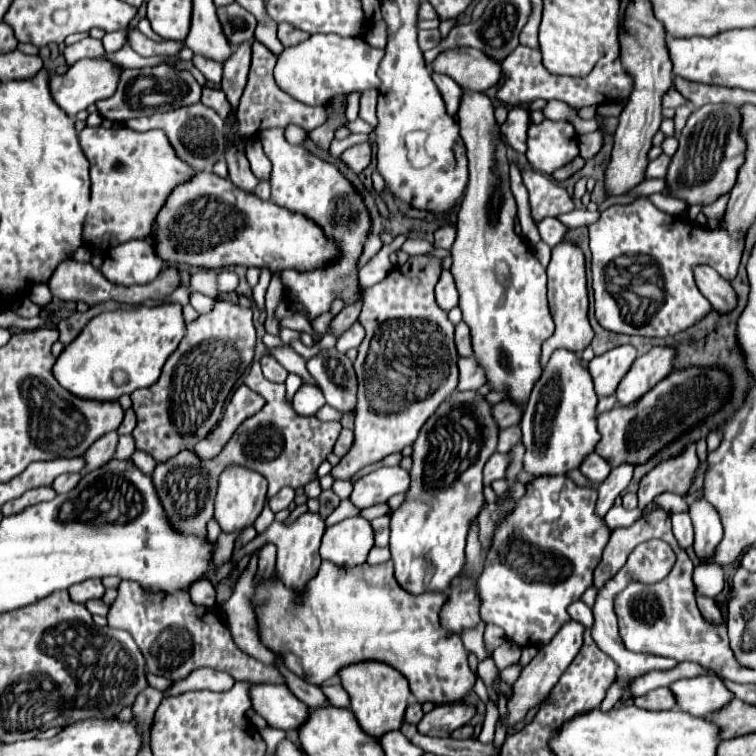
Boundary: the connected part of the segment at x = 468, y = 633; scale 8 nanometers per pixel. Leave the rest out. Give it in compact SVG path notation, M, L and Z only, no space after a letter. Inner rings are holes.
M480 621L480 623L478 623L476 627L472 627L472 629L462 629L464 647L466 647L468 651L472 651L472 653L478 657L478 661L486 659L486 649L484 649L484 641L482 641L484 627L486 627L486 625Z

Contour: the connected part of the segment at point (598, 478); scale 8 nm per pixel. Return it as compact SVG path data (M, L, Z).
M592 453L592 455L588 455L586 461L582 463L580 471L582 471L582 475L588 477L590 481L602 483L602 481L608 477L608 473L612 471L612 467L610 467L602 457L598 457L596 453Z

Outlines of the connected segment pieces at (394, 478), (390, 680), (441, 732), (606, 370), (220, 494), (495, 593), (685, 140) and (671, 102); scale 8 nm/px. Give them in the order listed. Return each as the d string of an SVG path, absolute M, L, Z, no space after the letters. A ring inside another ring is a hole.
M380 467L354 483L350 501L360 509L372 507L376 503L388 501L396 493L406 493L408 485L410 475L402 467Z
M354 663L340 671L342 687L350 697L350 709L356 715L360 727L374 739L380 739L388 731L398 731L402 727L404 711L410 701L410 689L406 679L398 675L386 663Z
M466 703L438 705L422 717L422 721L418 723L418 731L430 737L448 737L454 729L470 723L474 715L476 715L474 705L466 705Z
M620 345L606 351L600 357L594 357L588 363L588 371L592 375L598 397L606 397L616 391L618 383L628 373L634 359L636 359L636 349L632 345Z
M228 465L222 475L218 477L218 491L214 499L214 517L220 523L222 531L232 533L234 529L246 529L254 523L254 519L260 515L262 507L266 505L266 479L248 467L242 465Z
M536 477L526 485L526 495L516 501L514 511L494 529L484 571L478 577L480 619L484 623L502 627L508 641L524 647L548 643L560 627L570 621L566 609L592 585L592 573L602 557L606 539L610 537L610 529L594 515L594 505L596 491L592 487L576 485L570 477Z
M718 103L696 109L688 117L688 123L680 133L680 147L672 157L666 175L668 187L664 189L664 193L670 197L686 199L688 205L694 203L710 205L720 195L728 193L736 183L736 175L744 163L744 153L746 153L746 139L740 133L740 125L742 125L742 117L738 107L734 105ZM714 115L718 115L718 129Z
M674 87L664 95L664 101L662 101L662 105L664 107L680 107L680 105L688 105L688 99L686 97L682 97Z

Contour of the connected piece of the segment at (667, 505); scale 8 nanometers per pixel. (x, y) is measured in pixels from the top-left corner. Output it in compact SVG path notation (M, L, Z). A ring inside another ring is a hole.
M664 493L662 497L656 497L656 501L668 513L678 513L678 511L686 511L688 513L688 509L690 509L686 499L680 497L680 495L674 495L674 493Z

